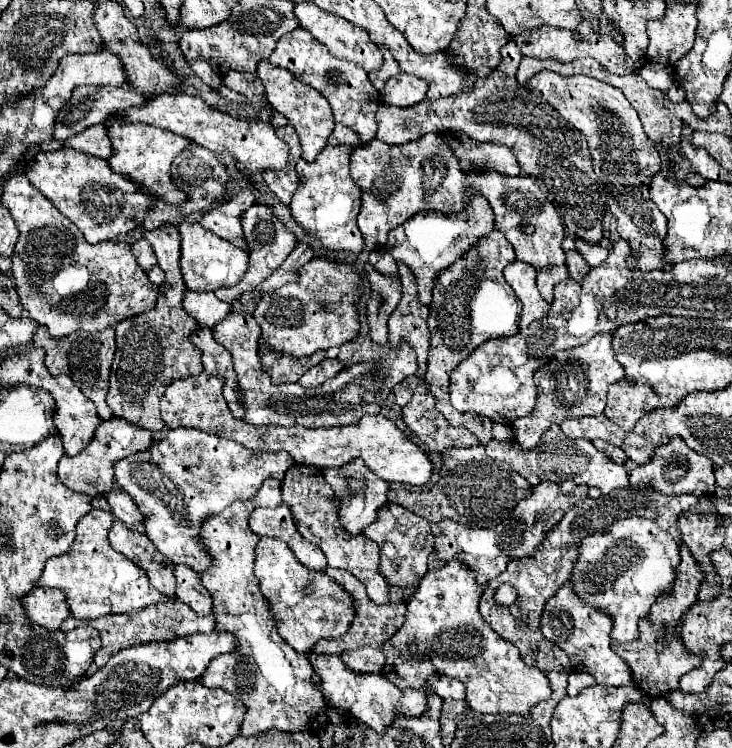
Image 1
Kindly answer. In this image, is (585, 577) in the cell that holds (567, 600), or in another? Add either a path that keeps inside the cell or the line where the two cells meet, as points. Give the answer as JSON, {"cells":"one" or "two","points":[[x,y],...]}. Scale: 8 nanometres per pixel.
{"cells":"two","points":[[567,583],[578,595],[579,601],[584,602],[591,609],[606,613],[611,618],[611,639]]}

